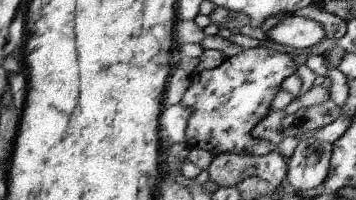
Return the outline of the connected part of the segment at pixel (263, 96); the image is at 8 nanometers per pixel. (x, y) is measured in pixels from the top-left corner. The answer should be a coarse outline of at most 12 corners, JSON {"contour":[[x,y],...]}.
{"contour":[[243,50],[181,98],[189,148],[267,156],[249,130],[295,74],[289,54]]}

